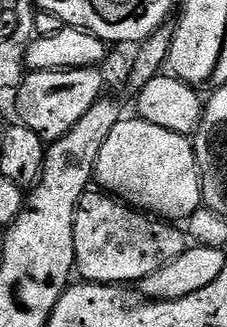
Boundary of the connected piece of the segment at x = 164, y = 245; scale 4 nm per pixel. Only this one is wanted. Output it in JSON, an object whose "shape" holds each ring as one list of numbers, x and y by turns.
{"shape":[[89,190,80,199,74,218,75,271,89,284,132,286,162,270,189,247,183,227,161,220,100,190]]}

